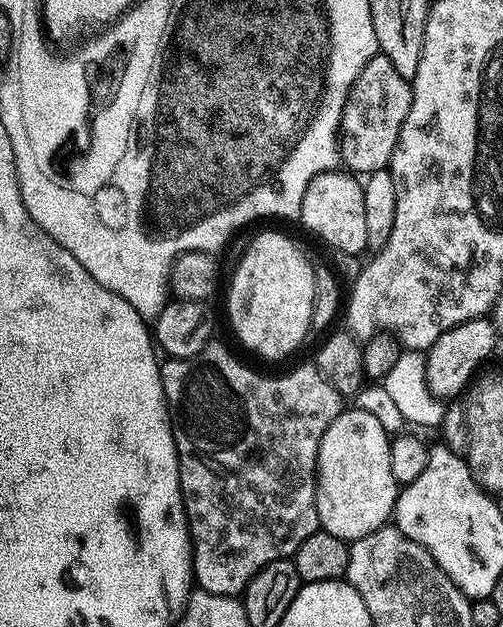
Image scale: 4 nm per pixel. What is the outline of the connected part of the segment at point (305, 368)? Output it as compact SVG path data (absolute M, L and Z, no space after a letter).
M216 343L206 345L203 351L190 357L169 357L162 360L160 366L165 401L169 405L169 419L173 423L173 438L177 444L181 496L185 498L185 515L189 519L189 535L193 546L193 580L196 588L211 595L237 597L244 594L245 586L253 576L263 571L263 567L267 567L267 563L292 558L308 537L318 533L317 452L327 427L343 411L343 398L316 364L301 365L282 377L264 377L263 374L248 369L227 346Z

